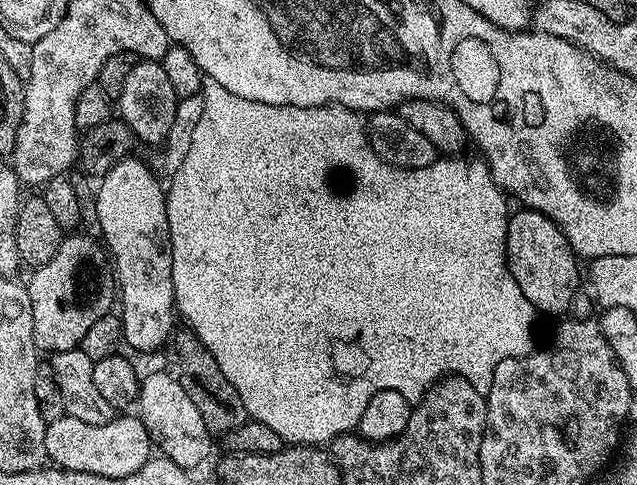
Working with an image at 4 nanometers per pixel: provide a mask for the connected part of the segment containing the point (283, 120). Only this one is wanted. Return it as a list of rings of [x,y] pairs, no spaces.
[[[211,80],[205,81],[203,84],[205,86],[204,90],[202,89],[204,100],[202,117],[194,127],[194,136],[190,140],[190,152],[186,156],[186,160],[182,160],[182,168],[178,168],[175,174],[171,175],[172,187],[169,185],[166,190],[166,220],[170,224],[170,240],[172,241],[172,283],[176,293],[175,309],[178,311],[179,317],[181,314],[188,321],[185,322],[187,329],[191,330],[196,335],[196,339],[208,349],[210,356],[218,364],[218,368],[222,368],[226,380],[230,380],[230,384],[235,388],[236,394],[242,400],[251,421],[266,424],[266,428],[274,428],[274,432],[278,432],[278,436],[286,444],[324,448],[336,438],[353,433],[359,427],[362,412],[366,412],[366,404],[370,404],[370,400],[378,392],[386,392],[387,390],[398,392],[407,402],[415,404],[436,385],[439,379],[445,376],[455,376],[474,384],[474,388],[479,394],[487,395],[494,376],[494,368],[498,368],[498,364],[502,364],[502,360],[525,358],[526,355],[532,353],[534,349],[532,333],[536,330],[538,312],[530,304],[530,300],[526,300],[526,296],[522,296],[522,288],[518,288],[518,280],[514,280],[506,256],[506,232],[508,231],[508,219],[510,217],[508,202],[510,203],[510,198],[494,180],[494,176],[483,157],[440,156],[437,157],[434,164],[430,164],[426,168],[403,170],[397,166],[391,166],[377,156],[374,148],[368,142],[367,133],[362,129],[362,118],[357,111],[348,110],[345,106],[331,104],[311,106],[310,108],[271,106],[234,96],[234,92],[226,92],[226,88],[222,88],[222,84]]]

